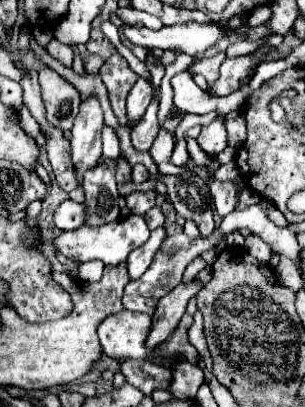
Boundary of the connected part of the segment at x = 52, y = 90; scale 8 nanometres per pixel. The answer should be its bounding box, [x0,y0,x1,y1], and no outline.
[39,68,81,130]

